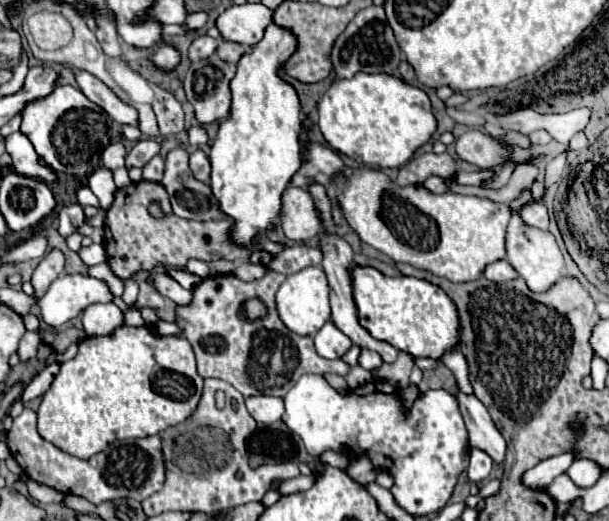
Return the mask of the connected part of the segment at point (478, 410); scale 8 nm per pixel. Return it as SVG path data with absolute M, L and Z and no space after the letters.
M458 391L456 397L470 433L470 447L488 453L496 465L504 463L506 441L502 433L496 429L488 409L484 409L484 405L474 395L464 395Z

